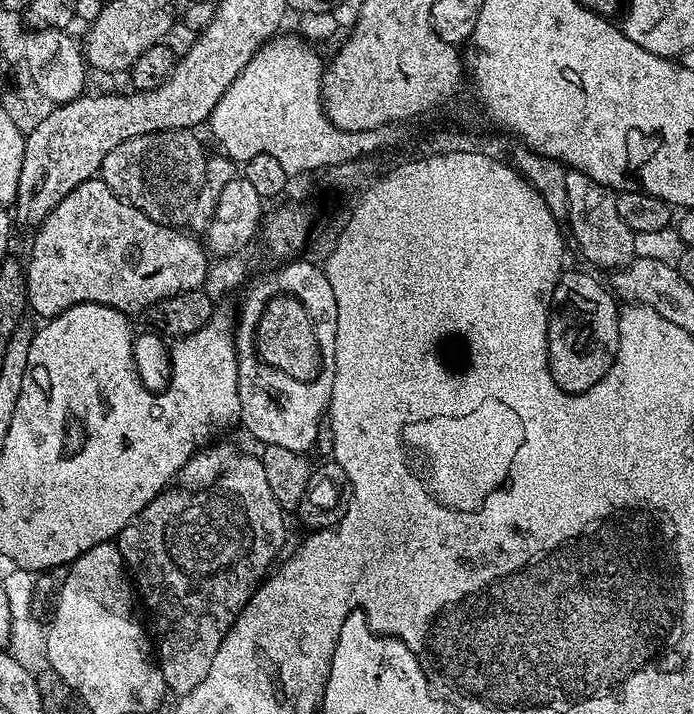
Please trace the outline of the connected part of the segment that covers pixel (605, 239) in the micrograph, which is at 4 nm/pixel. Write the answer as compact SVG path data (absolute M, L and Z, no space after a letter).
M575 170L566 171L566 202L568 203L567 227L572 227L572 236L576 239L576 244L580 247L581 254L590 263L597 264L600 268L608 268L607 270L624 268L631 260L635 260L637 257L635 252L636 233L630 230L630 226L626 226L622 214L618 214L618 202L616 198L617 193L613 189L594 182L594 178L590 178L586 174Z

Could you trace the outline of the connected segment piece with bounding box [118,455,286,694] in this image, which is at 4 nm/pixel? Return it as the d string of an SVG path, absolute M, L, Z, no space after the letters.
M259 455L244 456L233 459L224 471L223 476L203 493L201 500L196 500L197 493L192 490L181 490L179 487L172 486L167 490L159 492L153 500L144 507L139 514L121 530L118 537L118 547L127 571L134 577L134 588L138 593L139 599L148 607L148 616L152 619L151 631L156 631L154 640L154 652L158 657L158 663L162 670L165 689L169 693L187 694L210 674L210 666L214 666L214 654L218 654L218 646L222 646L222 638L231 630L232 623L239 616L240 611L248 604L248 600L256 593L262 581L269 575L270 569L277 563L276 555L280 552L280 547L284 544L284 519L286 513L280 507L280 503L274 498L274 493L270 490L270 482L266 482L266 470L264 461Z

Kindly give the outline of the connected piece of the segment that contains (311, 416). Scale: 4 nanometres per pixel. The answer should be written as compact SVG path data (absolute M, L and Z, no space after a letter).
M256 354L241 355L238 363L239 423L245 424L249 434L257 436L261 445L277 444L286 446L286 450L307 453L308 447L316 444L320 420L326 412L325 405L316 401L312 388L265 364Z

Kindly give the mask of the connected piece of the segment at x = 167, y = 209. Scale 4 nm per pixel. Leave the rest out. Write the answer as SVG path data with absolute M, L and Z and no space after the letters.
M175 128L169 132L142 134L138 138L130 138L122 142L122 146L114 146L114 150L110 150L106 158L102 158L99 179L104 180L106 186L110 186L110 190L121 200L127 200L151 220L169 226L187 225L192 219L192 207L202 190L208 169L208 156L196 135L195 131Z

